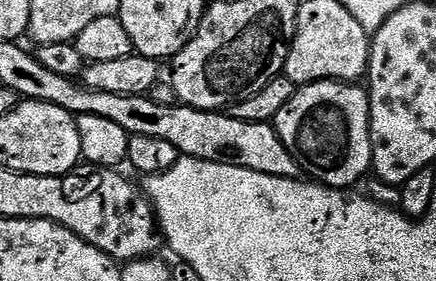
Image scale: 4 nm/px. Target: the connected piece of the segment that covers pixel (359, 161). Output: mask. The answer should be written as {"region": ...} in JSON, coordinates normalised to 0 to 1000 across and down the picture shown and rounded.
{"region":[[[722,288],[716,302],[679,313],[672,352],[644,395],[635,395],[626,434],[644,509],[681,566],[688,605],[711,641],[750,662],[752,673],[803,676],[851,598],[851,413],[839,313],[803,288]]]}

